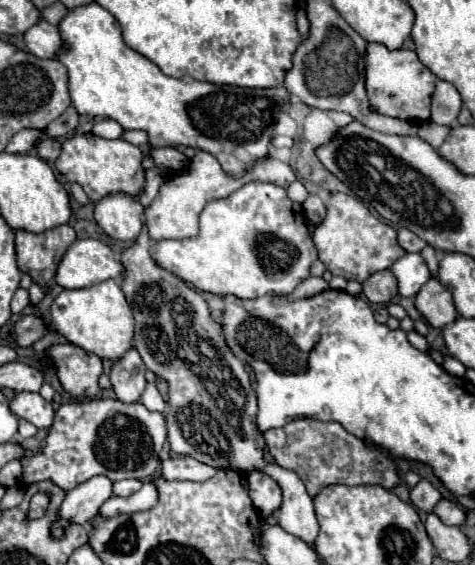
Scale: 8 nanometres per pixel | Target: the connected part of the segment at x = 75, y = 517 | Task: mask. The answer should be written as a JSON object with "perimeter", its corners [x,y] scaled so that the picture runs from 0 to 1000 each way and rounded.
{"perimeter":[[[202,841],[173,858],[139,873],[139,883],[126,897],[126,919],[114,926],[114,950],[131,950],[139,922],[168,929],[189,929],[215,890],[236,876],[236,851],[219,841]]]}

